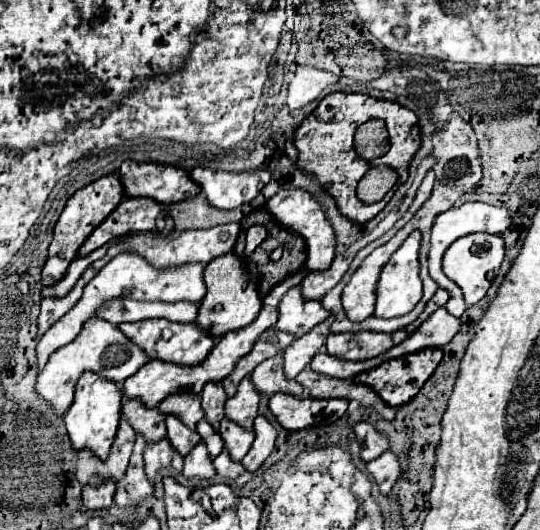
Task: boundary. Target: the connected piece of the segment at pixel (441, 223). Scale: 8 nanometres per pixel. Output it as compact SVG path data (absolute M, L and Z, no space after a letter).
M467 202L459 208L451 208L443 214L439 214L435 218L435 224L433 224L433 230L431 230L431 250L429 250L429 274L433 280L437 280L437 284L445 290L449 290L451 298L447 302L447 312L453 314L455 318L461 318L465 314L465 310L469 308L463 300L463 292L461 288L449 280L445 274L443 274L443 268L441 268L441 260L443 260L443 254L445 250L461 236L467 236L467 234L473 234L473 232L489 232L489 234L503 234L507 228L511 228L513 224L513 218L509 214L509 210L505 206L491 206L491 204L483 204L483 202Z

